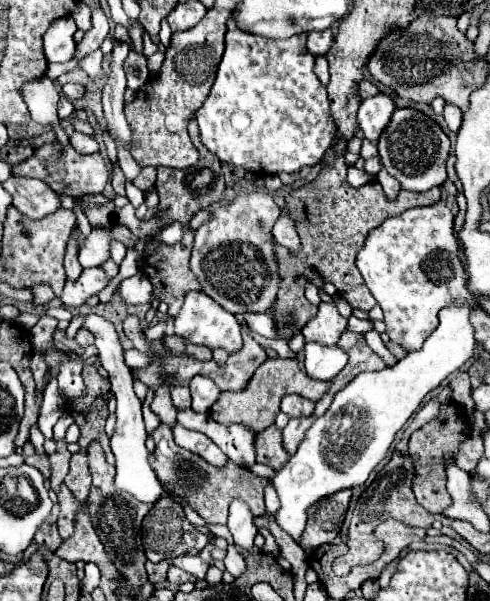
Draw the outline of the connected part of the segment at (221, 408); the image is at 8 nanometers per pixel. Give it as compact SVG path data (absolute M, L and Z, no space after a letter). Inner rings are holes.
M266 360L264 366L260 366L254 376L248 380L246 388L238 390L238 392L222 392L220 398L214 402L210 414L218 424L230 426L230 424L244 424L256 432L268 428L274 424L276 414L280 410L280 400L284 394L302 394L310 400L320 400L328 390L330 390L330 382L320 382L320 380L312 380L308 378L306 372L302 372L296 364L296 360Z

